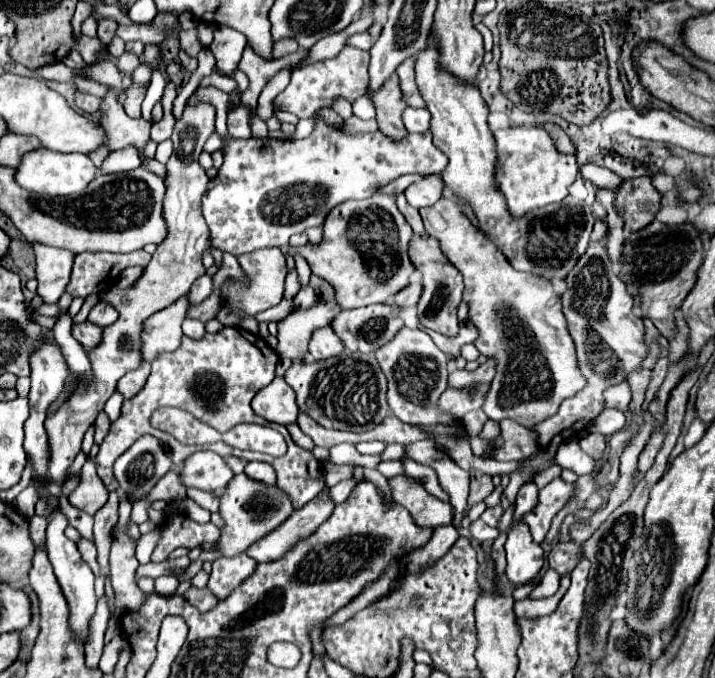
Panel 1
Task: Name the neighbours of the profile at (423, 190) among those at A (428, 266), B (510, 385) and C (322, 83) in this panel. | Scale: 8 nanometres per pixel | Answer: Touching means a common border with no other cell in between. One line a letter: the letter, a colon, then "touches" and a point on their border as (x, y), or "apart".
A: apart
B: touches (431, 205)
C: apart

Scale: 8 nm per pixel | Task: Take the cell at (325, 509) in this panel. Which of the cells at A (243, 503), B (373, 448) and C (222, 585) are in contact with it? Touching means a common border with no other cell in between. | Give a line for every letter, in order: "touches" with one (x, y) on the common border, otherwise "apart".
A: touches (269, 532)
B: apart
C: touches (251, 557)

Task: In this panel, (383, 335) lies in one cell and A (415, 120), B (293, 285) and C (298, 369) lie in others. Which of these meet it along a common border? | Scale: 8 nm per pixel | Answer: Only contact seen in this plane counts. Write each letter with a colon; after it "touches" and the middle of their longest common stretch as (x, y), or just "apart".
A: apart
B: apart
C: touches (359, 351)

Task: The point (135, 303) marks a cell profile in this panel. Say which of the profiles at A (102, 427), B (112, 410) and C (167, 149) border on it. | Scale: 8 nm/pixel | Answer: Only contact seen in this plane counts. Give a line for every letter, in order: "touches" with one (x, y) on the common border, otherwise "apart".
A: touches (96, 416)
B: touches (107, 399)
C: touches (172, 152)

